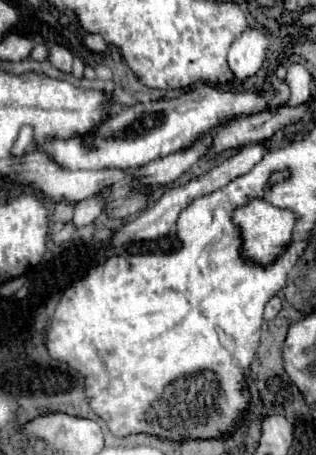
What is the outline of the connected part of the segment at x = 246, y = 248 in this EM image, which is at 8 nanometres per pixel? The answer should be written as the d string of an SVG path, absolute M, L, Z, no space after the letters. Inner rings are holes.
M263 198L249 200L245 206L235 208L231 218L235 220L235 226L241 232L241 256L243 256L243 260L247 260L255 266L271 266L285 252L285 248L293 240L295 220L299 220L295 216L295 212L277 208Z

